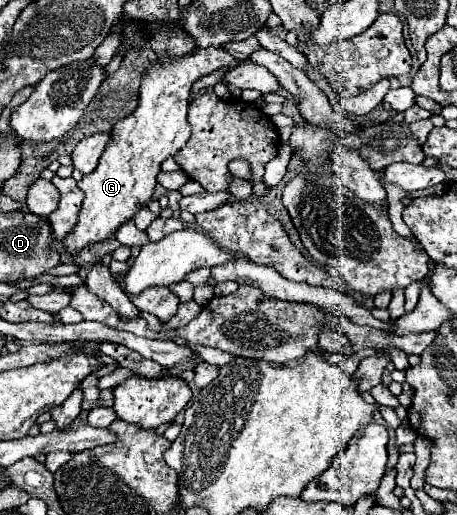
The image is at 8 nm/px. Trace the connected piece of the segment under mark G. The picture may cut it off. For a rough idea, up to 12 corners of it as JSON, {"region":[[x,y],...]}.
{"region":[[197,47],[153,61],[139,105],[83,175],[69,255],[103,241],[153,195],[191,137],[191,87],[223,65]]}

